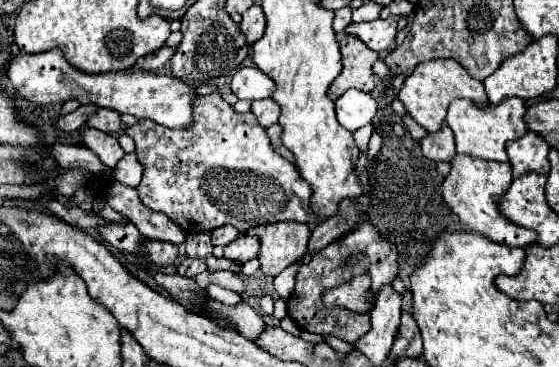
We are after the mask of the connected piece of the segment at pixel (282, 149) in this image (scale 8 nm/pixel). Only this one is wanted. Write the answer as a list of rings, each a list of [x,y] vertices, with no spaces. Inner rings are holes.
[[[274,124],[274,126],[270,126],[268,130],[268,138],[270,138],[270,142],[272,142],[272,146],[274,146],[274,150],[278,152],[278,154],[282,154],[288,162],[296,162],[296,158],[294,158],[294,154],[282,144],[282,126],[280,124]]]

